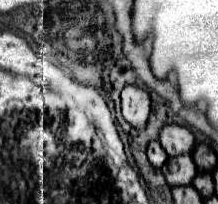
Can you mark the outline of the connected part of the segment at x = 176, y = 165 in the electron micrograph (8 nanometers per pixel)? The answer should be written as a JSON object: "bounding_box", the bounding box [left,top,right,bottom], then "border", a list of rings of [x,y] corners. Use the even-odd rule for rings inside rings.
{"bounding_box":[162,154,198,186],"border":[[[184,154],[178,158],[168,158],[162,166],[162,174],[170,186],[188,186],[198,174],[198,168],[194,166],[192,156]]]}

